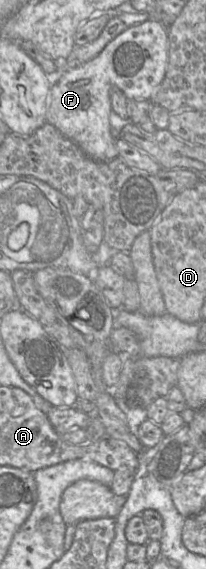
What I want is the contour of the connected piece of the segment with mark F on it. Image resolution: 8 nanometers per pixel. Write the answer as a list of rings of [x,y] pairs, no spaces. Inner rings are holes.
[[[148,19],[127,28],[93,59],[52,77],[46,121],[75,142],[92,160],[108,162],[117,158],[110,125],[110,91],[117,87],[128,99],[149,100],[165,77],[168,52],[168,27],[161,22]]]

